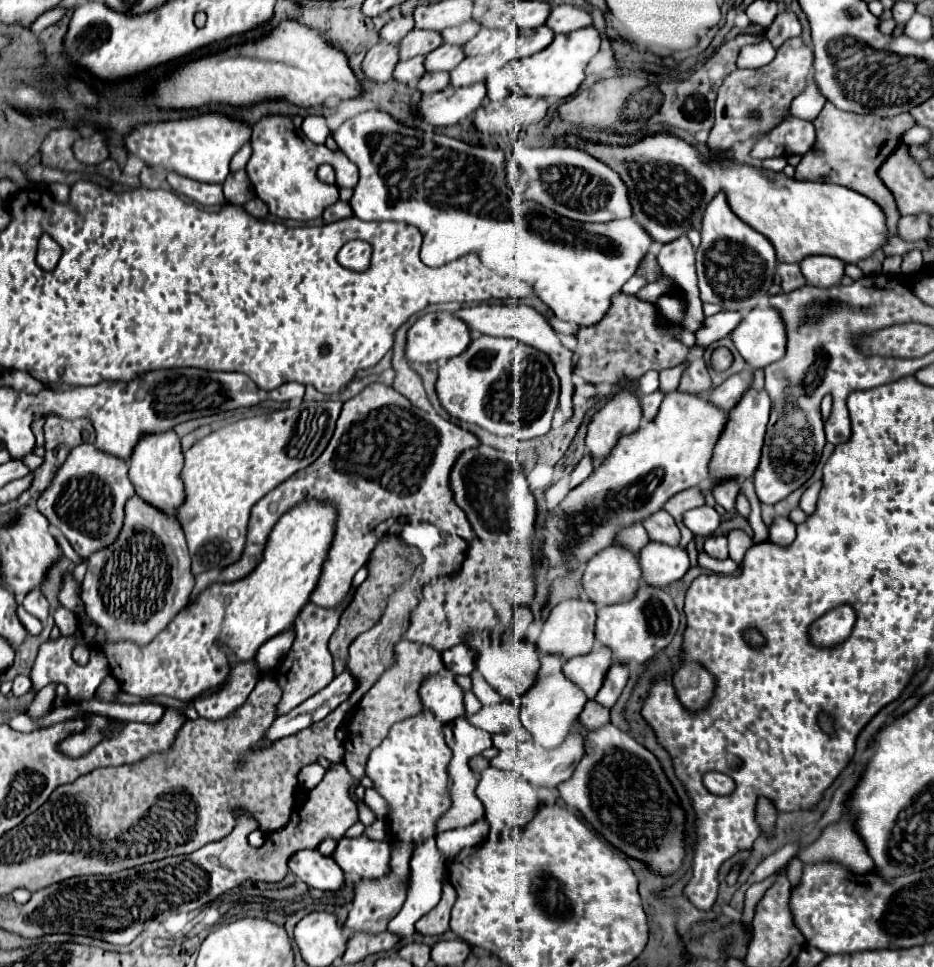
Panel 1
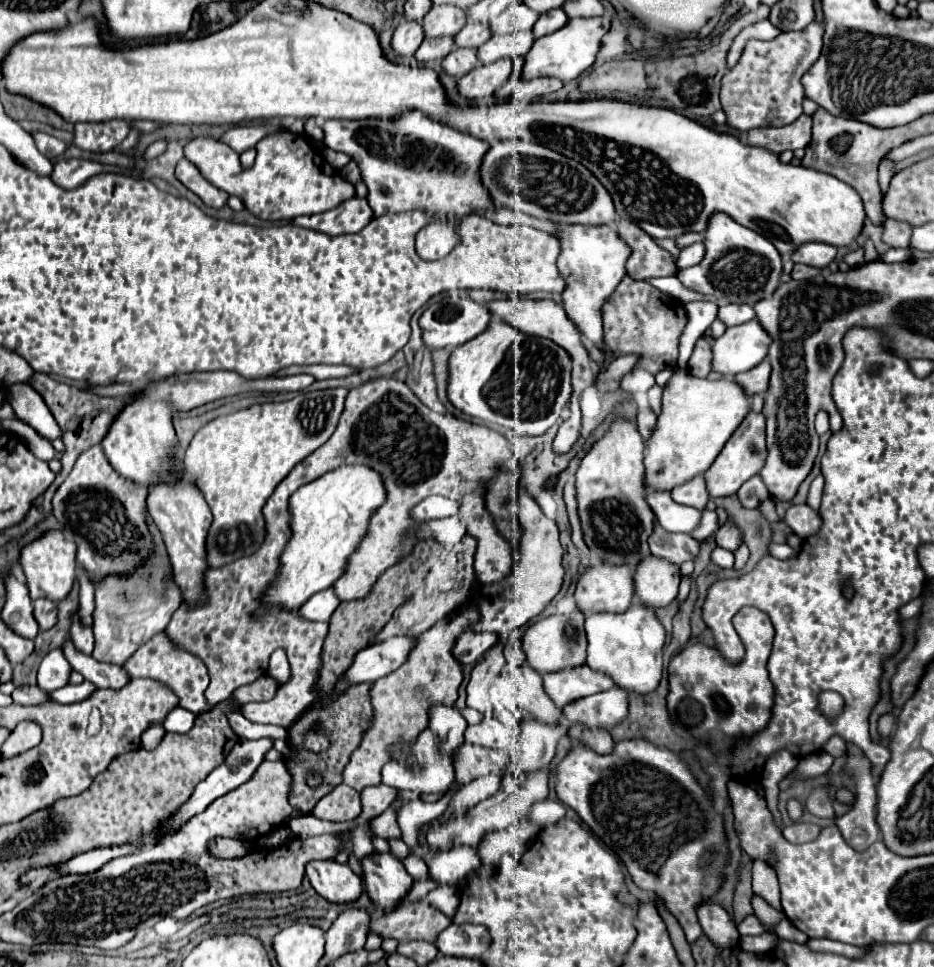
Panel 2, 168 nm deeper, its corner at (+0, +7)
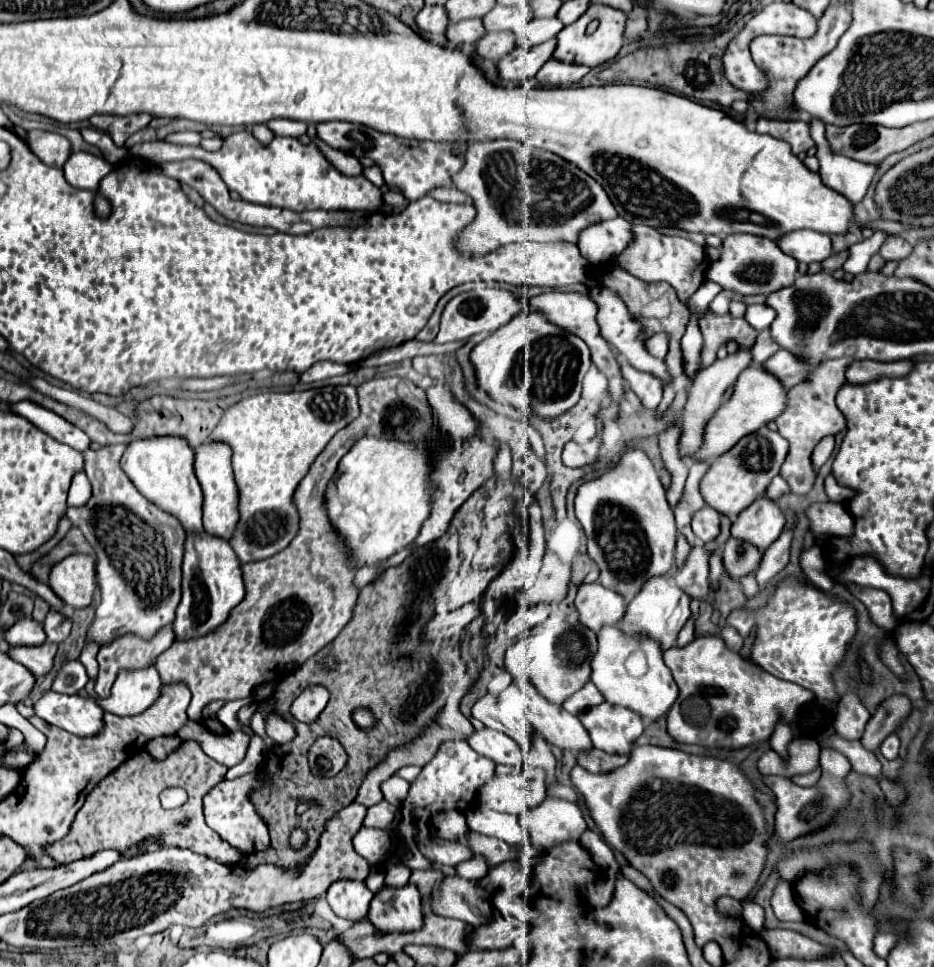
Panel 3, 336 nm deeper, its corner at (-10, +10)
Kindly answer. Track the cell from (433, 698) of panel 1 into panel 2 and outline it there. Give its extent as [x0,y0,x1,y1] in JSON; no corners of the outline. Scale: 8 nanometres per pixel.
[430,706,466,762]

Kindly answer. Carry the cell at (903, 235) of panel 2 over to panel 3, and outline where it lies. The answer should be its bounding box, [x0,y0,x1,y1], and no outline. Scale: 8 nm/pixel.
[880,235,912,261]

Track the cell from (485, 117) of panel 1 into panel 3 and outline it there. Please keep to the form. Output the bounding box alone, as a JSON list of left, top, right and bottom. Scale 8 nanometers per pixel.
[536,59,590,87]

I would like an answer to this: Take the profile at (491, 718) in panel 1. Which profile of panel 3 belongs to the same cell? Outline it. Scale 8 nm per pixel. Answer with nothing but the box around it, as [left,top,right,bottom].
[468,727,524,765]

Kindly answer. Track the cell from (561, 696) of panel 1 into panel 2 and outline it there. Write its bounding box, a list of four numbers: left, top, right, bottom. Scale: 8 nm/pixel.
[500,718,568,776]

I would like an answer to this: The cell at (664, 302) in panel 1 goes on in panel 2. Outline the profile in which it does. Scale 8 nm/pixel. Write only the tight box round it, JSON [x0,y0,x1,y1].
[678,214,782,304]

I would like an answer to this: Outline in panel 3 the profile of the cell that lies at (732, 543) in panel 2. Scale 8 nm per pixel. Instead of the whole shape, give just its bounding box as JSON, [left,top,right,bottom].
[732,497,786,551]

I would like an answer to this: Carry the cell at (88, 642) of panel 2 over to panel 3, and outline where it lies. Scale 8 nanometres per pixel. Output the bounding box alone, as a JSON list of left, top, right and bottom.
[34,691,102,737]

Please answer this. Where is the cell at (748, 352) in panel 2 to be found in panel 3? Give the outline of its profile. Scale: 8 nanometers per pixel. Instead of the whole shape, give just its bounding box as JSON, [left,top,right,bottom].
[680,347,752,455]

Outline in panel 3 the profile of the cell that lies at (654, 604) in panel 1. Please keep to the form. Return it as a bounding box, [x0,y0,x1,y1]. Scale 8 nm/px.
[592,625,678,721]

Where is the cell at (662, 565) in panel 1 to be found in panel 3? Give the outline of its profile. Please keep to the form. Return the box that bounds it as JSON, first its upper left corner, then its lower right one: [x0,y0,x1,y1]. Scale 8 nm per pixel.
[622,575,690,649]

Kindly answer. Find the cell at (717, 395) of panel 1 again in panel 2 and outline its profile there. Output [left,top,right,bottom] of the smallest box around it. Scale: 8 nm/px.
[736,360,770,396]

